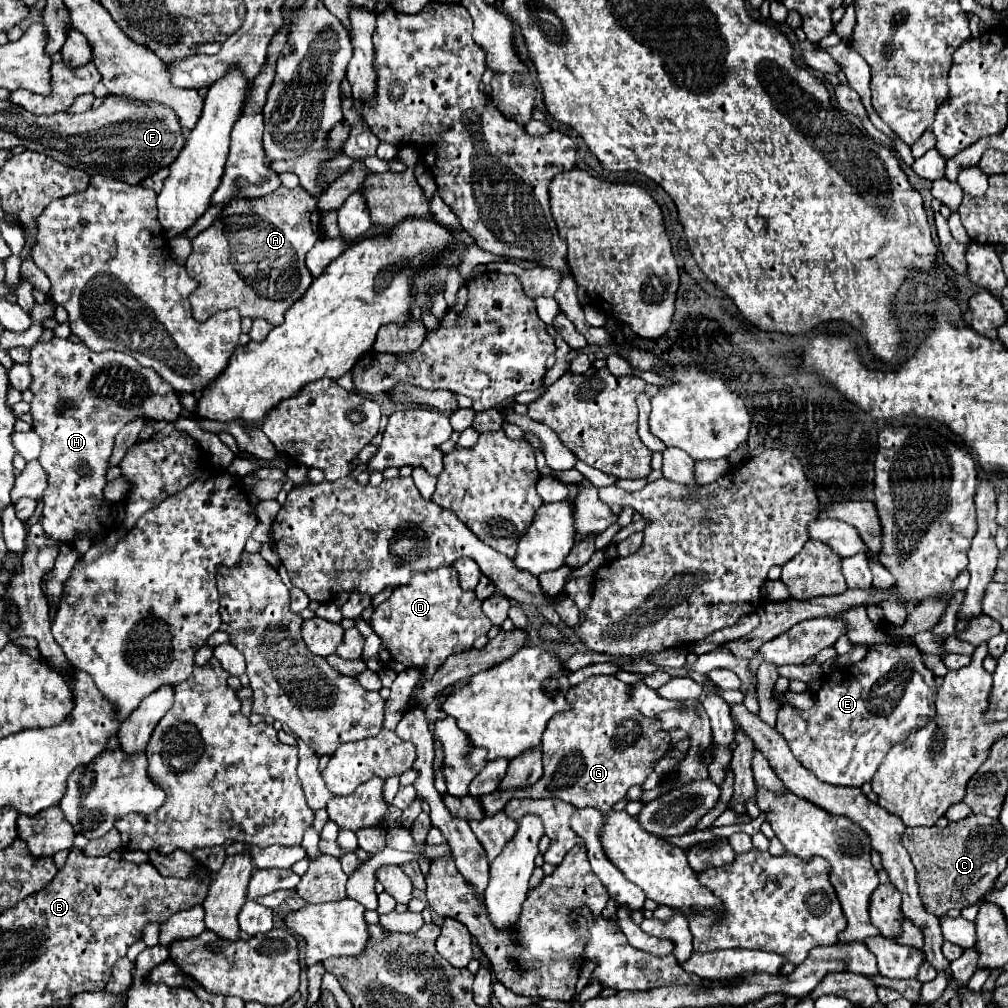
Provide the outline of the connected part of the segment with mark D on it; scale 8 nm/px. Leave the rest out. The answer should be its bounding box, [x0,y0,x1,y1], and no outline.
[371,567,493,683]

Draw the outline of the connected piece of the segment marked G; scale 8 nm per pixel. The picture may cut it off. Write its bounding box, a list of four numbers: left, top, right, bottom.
[481,675,671,817]

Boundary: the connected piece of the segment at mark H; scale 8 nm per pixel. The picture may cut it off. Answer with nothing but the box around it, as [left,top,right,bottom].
[31,337,183,543]

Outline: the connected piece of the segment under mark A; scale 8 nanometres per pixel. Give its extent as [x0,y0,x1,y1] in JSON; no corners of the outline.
[185,187,321,325]

